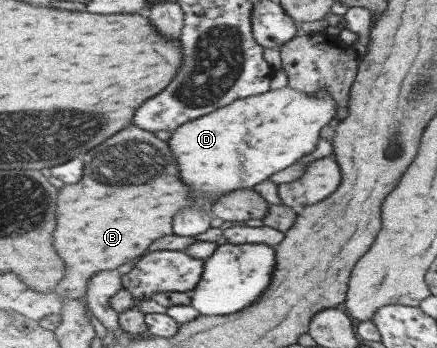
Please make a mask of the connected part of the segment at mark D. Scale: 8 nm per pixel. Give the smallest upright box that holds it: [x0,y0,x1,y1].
[168,85,338,192]

